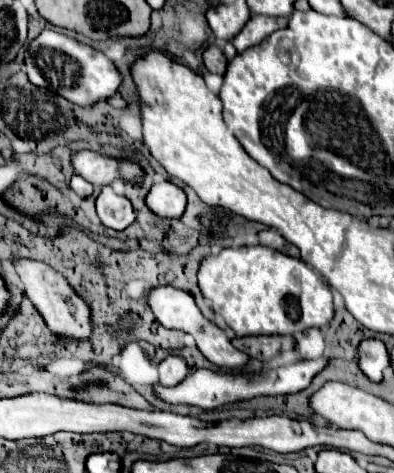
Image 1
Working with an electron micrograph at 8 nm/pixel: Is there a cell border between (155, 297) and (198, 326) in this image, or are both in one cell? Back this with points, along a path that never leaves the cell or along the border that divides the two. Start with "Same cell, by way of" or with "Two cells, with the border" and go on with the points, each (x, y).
Same cell, by way of (174, 316)

